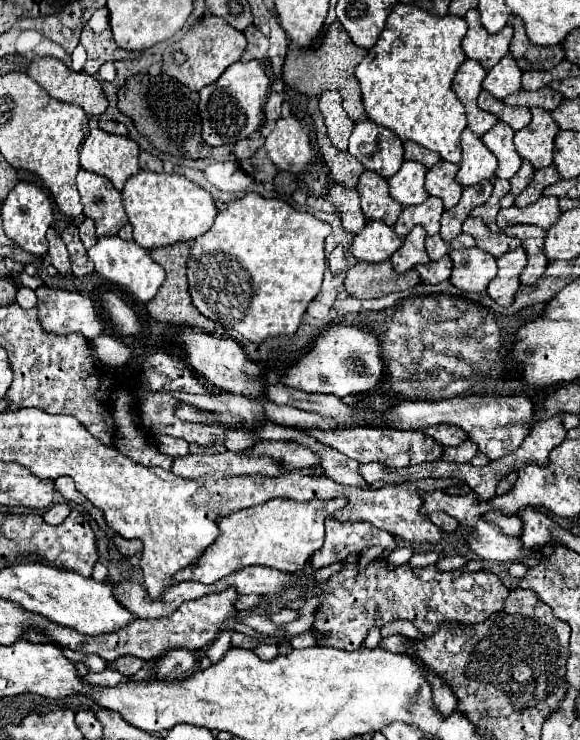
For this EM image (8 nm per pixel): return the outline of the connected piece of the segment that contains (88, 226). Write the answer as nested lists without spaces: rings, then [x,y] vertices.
[[[86,217],[82,221],[82,225],[80,225],[80,239],[82,239],[86,249],[90,249],[98,241],[98,235],[96,235],[96,229],[94,229],[94,221],[90,217]]]

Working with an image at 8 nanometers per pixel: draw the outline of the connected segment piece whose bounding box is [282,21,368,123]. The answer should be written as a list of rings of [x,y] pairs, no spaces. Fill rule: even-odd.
[[[334,21],[332,25],[328,25],[326,29],[326,37],[322,41],[322,47],[316,51],[306,51],[306,49],[290,49],[286,55],[286,63],[284,63],[284,71],[282,71],[282,79],[288,87],[314,97],[320,95],[326,89],[334,89],[342,95],[344,101],[344,111],[348,113],[348,117],[358,123],[368,119],[364,105],[362,105],[362,97],[360,97],[360,83],[354,77],[354,69],[360,63],[360,59],[364,59],[368,51],[354,45],[352,39],[348,37],[348,33],[342,29],[340,21]]]

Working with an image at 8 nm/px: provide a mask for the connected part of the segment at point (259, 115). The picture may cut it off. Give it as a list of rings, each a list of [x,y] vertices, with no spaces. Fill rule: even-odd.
[[[236,61],[230,65],[218,81],[212,85],[206,85],[200,91],[200,117],[202,117],[202,139],[216,147],[216,145],[234,145],[240,139],[250,137],[254,131],[258,131],[264,123],[264,103],[268,97],[270,79],[264,73],[262,65],[258,61]]]

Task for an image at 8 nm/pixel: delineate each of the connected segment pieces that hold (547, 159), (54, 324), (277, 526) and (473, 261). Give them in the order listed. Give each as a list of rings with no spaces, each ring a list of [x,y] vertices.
[[[532,107],[532,121],[528,127],[514,133],[514,145],[522,159],[528,159],[534,169],[552,165],[554,137],[560,131],[548,111]]]
[[[46,285],[36,289],[36,309],[38,321],[44,331],[62,333],[82,333],[86,339],[94,339],[104,333],[104,321],[98,315],[92,299],[80,293],[50,289]]]
[[[274,497],[262,505],[254,505],[250,509],[242,509],[230,515],[218,517],[218,539],[206,547],[200,555],[198,563],[192,567],[184,567],[174,575],[174,581],[200,581],[200,583],[214,583],[232,571],[240,571],[248,565],[262,565],[286,573],[300,571],[310,555],[322,547],[324,543],[324,521],[336,509],[342,509],[342,497],[330,501],[294,501],[294,499],[280,499]]]
[[[480,247],[452,251],[450,257],[454,261],[450,283],[460,291],[480,293],[496,277],[496,259]]]

